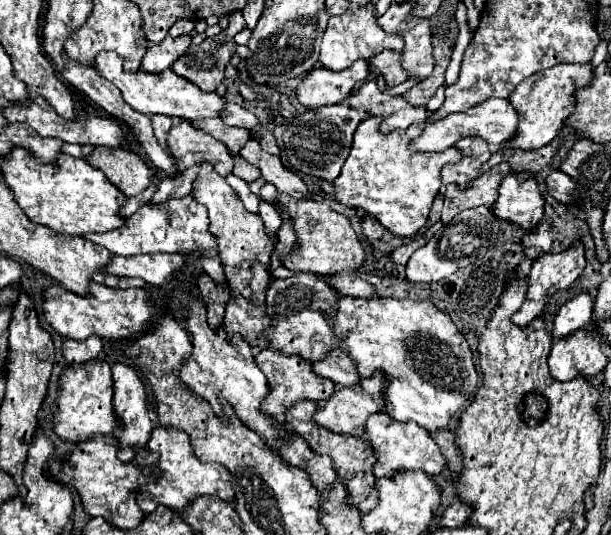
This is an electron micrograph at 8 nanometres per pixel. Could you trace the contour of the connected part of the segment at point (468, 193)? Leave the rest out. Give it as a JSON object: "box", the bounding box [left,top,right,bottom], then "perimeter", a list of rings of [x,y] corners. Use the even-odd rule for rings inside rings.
{"box":[441,164,509,224],"perimeter":[[[499,164],[491,168],[491,172],[485,172],[475,178],[469,186],[461,188],[457,184],[447,185],[445,196],[443,196],[443,212],[441,212],[441,222],[449,224],[461,210],[467,208],[477,208],[477,206],[491,206],[497,198],[497,188],[503,176],[509,174],[507,164]]]}

